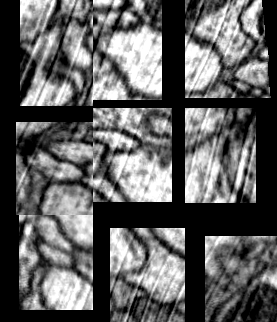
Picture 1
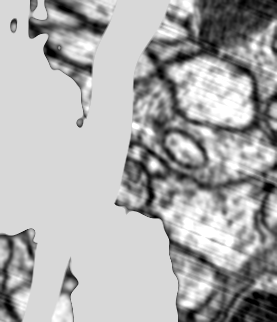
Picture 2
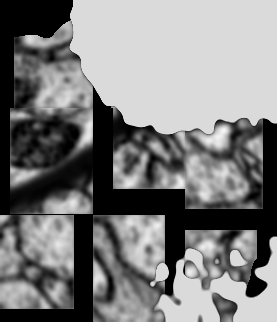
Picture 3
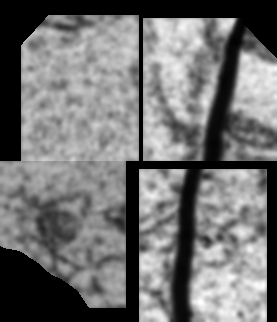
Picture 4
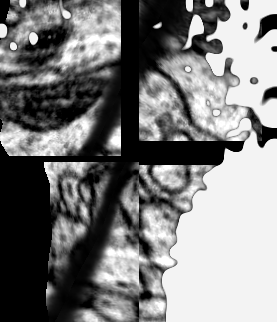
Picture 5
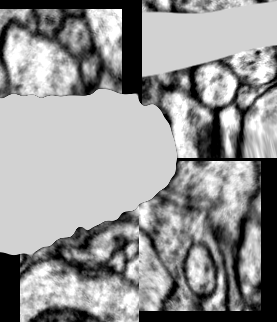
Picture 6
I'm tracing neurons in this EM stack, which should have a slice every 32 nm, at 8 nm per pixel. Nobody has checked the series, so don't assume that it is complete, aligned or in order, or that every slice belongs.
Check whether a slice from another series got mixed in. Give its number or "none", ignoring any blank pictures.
4

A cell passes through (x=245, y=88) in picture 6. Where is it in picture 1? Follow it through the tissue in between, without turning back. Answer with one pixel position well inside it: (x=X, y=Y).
(x=74, y=36)

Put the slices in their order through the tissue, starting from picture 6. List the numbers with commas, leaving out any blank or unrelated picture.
6, 5, 3, 2, 1

